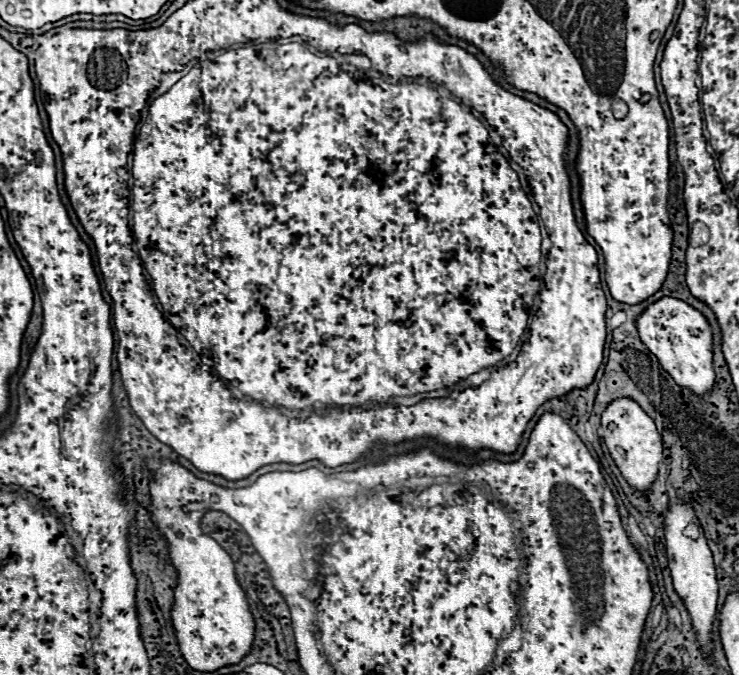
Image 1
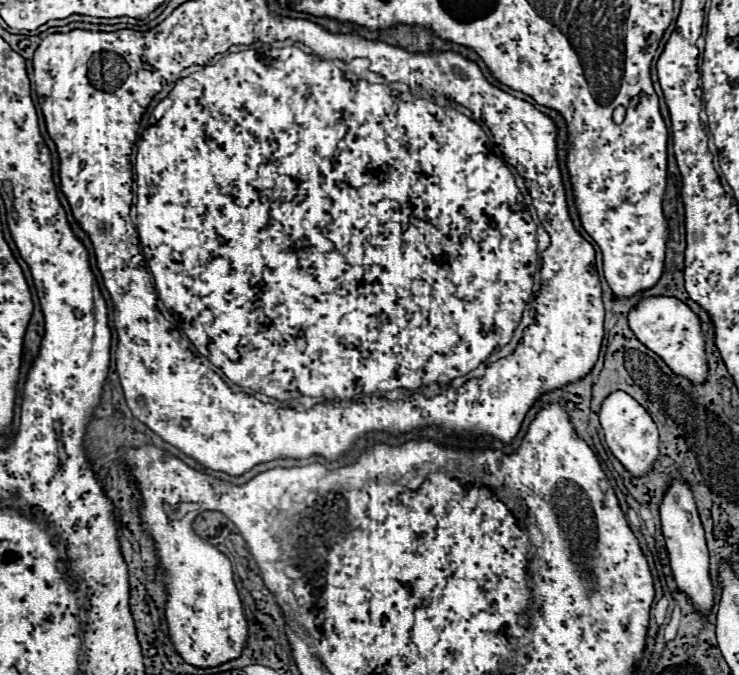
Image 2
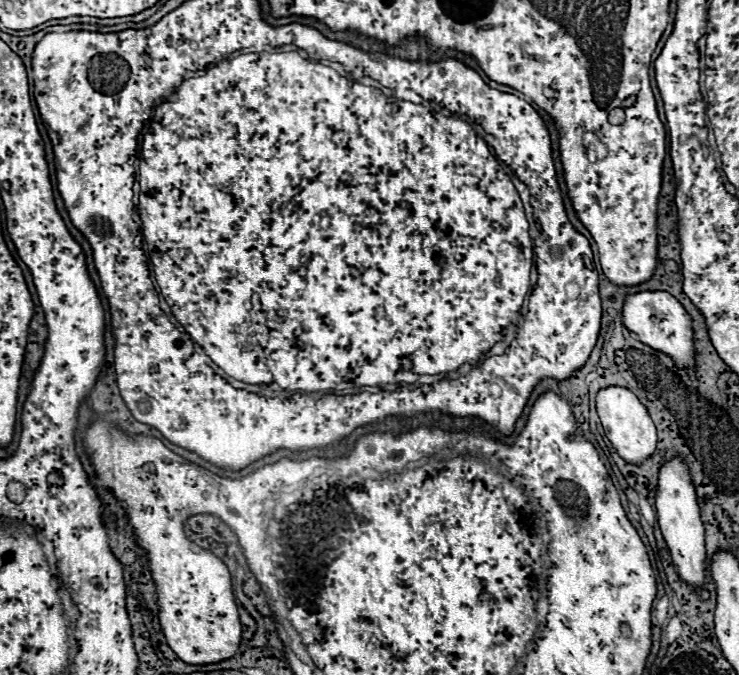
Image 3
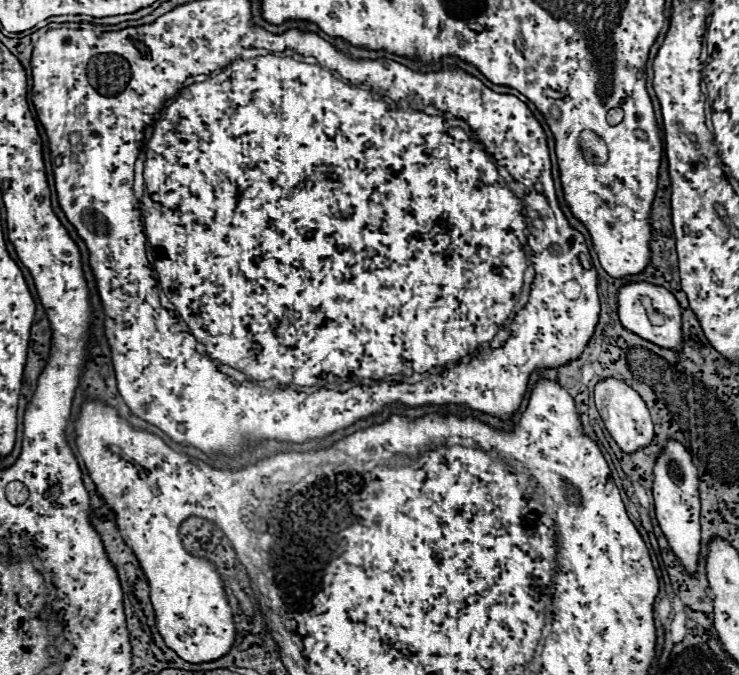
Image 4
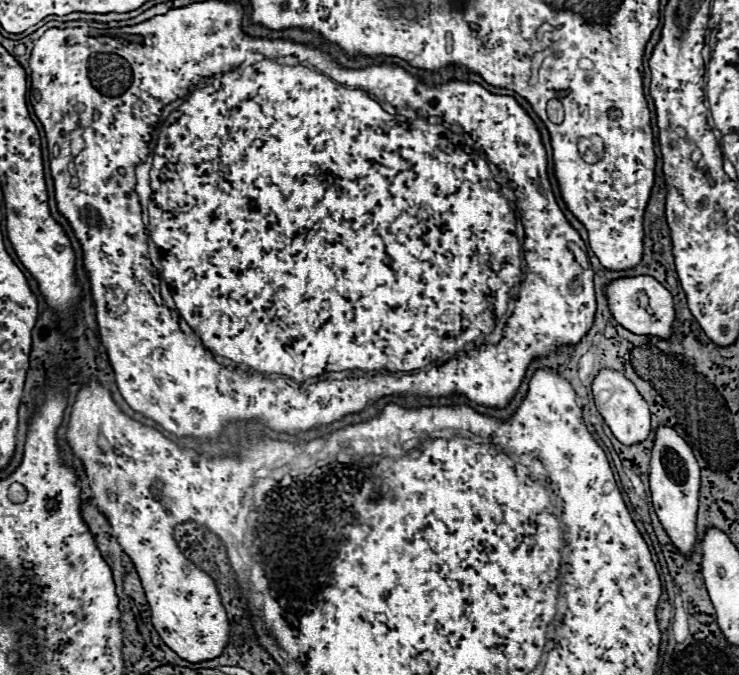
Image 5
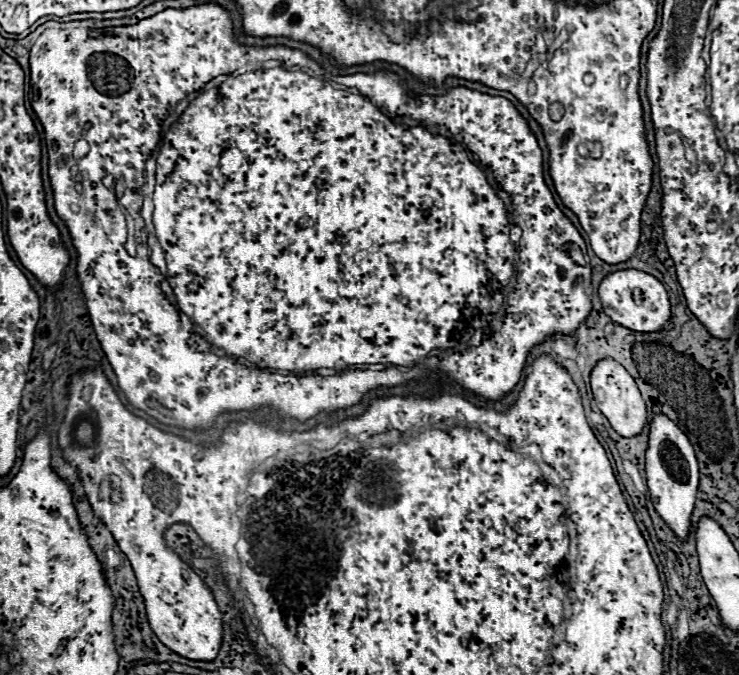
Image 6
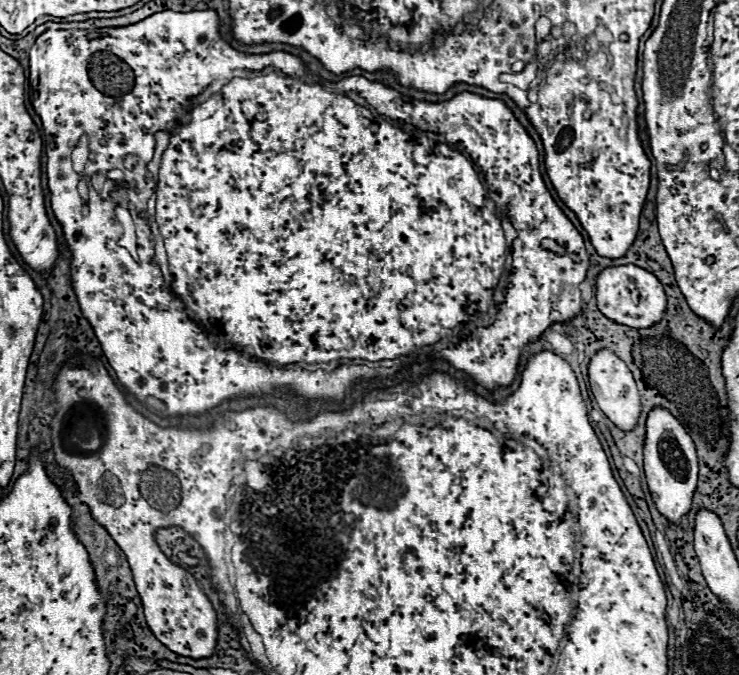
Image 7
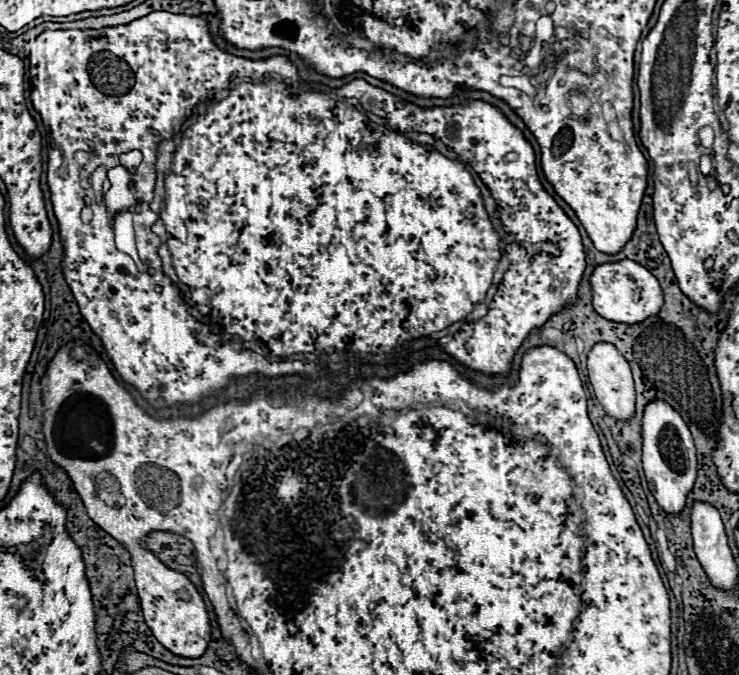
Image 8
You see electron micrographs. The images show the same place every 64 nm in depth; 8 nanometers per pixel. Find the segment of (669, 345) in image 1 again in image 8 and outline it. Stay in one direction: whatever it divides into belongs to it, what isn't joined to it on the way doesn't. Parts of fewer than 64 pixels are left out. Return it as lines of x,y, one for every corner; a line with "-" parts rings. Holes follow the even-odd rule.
632,260
600,264
590,276
594,310
606,320
620,324
642,324
650,316
656,316
664,304
664,294
658,280
640,264

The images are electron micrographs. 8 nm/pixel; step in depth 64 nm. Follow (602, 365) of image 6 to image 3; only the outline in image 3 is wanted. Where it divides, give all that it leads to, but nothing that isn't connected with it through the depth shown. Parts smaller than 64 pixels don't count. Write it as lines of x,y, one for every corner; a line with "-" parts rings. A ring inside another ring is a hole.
620,386
604,388
598,392
596,408
606,436
622,460
626,460
628,464
642,464
656,452
656,426
648,416
646,408
632,392

